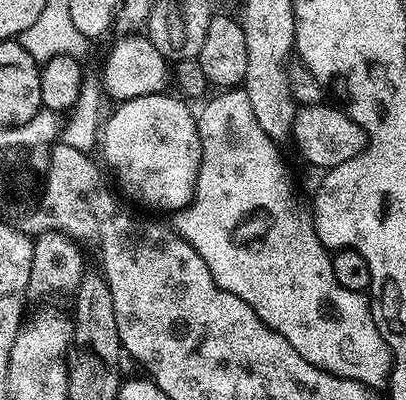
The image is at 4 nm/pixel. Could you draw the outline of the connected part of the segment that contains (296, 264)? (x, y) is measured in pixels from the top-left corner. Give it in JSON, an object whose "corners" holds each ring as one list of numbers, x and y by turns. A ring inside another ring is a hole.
{"corners":[[235,87,215,94,196,113,198,134,202,140,202,166,198,172,198,185,194,188,194,200,173,214,172,228,196,250,200,259,204,259,218,288,244,299,244,303,248,303,248,307,256,311,260,320,284,335,288,343,296,347,299,355,308,359,308,363,335,373,337,377,358,380,358,297,354,297,354,290,346,293,348,287,341,285,336,275,329,272,332,267,331,254,326,251,318,253,318,249,323,248,323,243,314,230,311,214,302,213,298,206,294,181,286,170,286,161,282,158,281,151,278,150,279,142,266,134,260,123,256,123,245,88],[254,209,262,209,266,217,270,217,270,213,277,213,282,217,285,231,287,229,290,233,279,231,271,237,262,237,261,245,258,245,258,237,238,237,238,248,235,248,230,242,234,217,242,221,242,217,250,217],[301,245,306,248,306,253,289,252,291,247]]}

